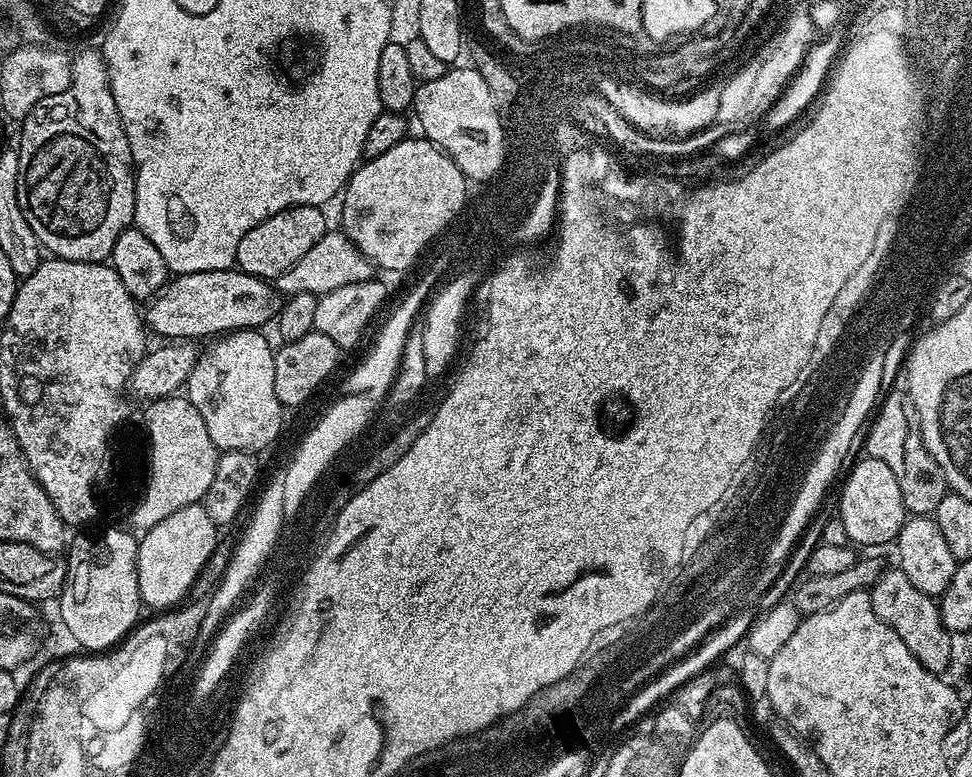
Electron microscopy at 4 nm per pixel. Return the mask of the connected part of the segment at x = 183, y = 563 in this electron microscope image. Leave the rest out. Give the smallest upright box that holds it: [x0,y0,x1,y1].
[136,503,218,610]

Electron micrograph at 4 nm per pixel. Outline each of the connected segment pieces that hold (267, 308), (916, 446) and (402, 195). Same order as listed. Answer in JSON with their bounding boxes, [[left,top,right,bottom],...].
[[146,270,281,342],[862,391,950,516],[340,138,464,272]]

